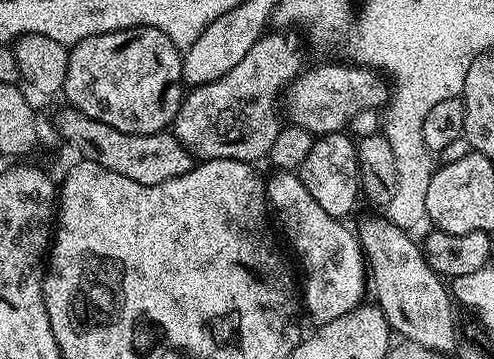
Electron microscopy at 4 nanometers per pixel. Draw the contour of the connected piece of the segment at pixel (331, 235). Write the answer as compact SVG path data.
M274 171L273 176L266 179L266 199L270 207L277 212L283 230L292 250L301 259L303 274L301 298L306 313L315 320L316 325L330 323L346 315L362 303L363 292L367 290L367 262L360 246L358 235L345 226L344 221L328 215L318 203L312 199L311 192L303 187L300 177L292 171Z

